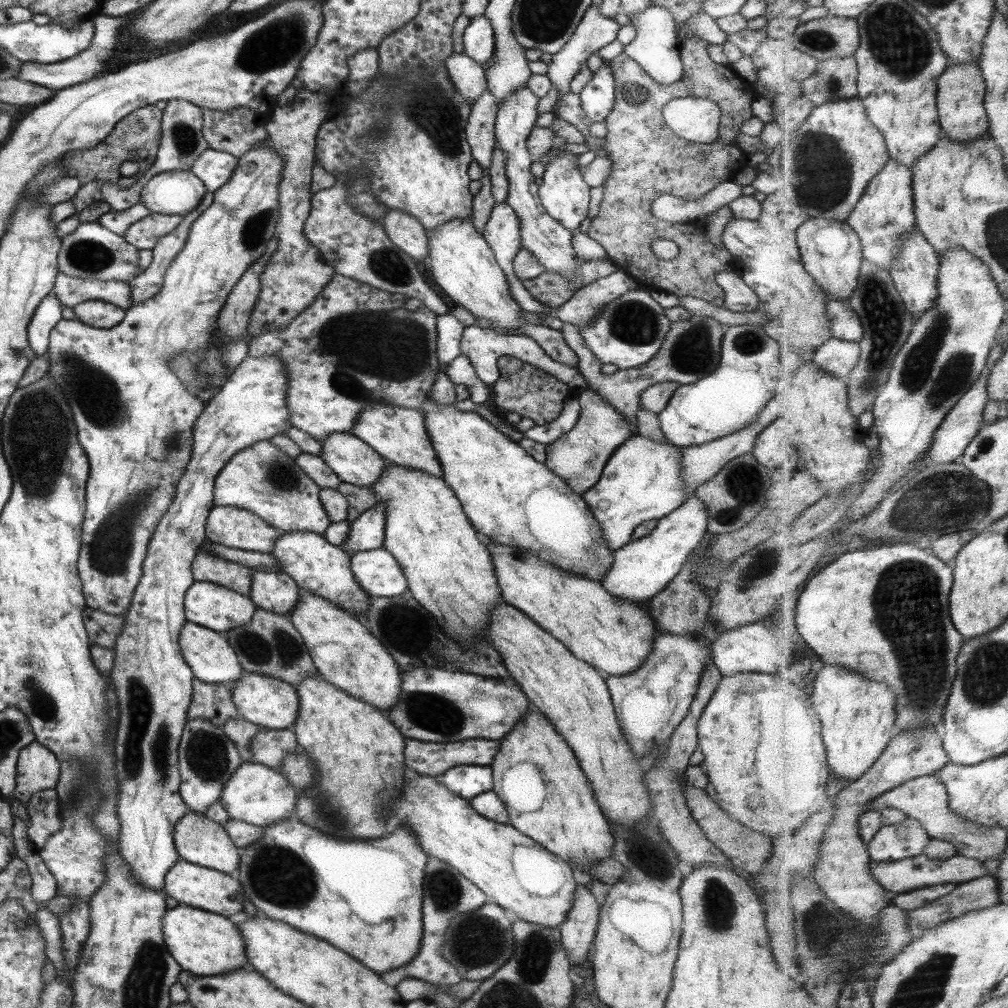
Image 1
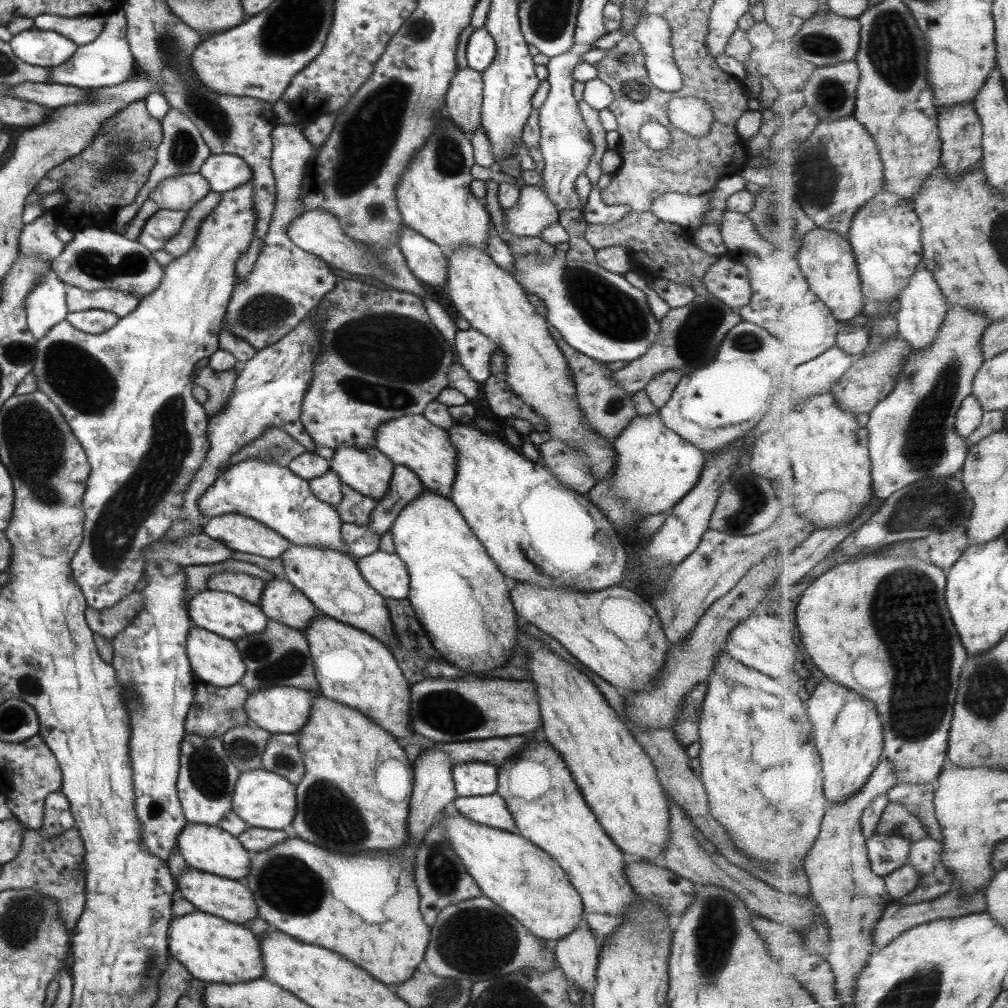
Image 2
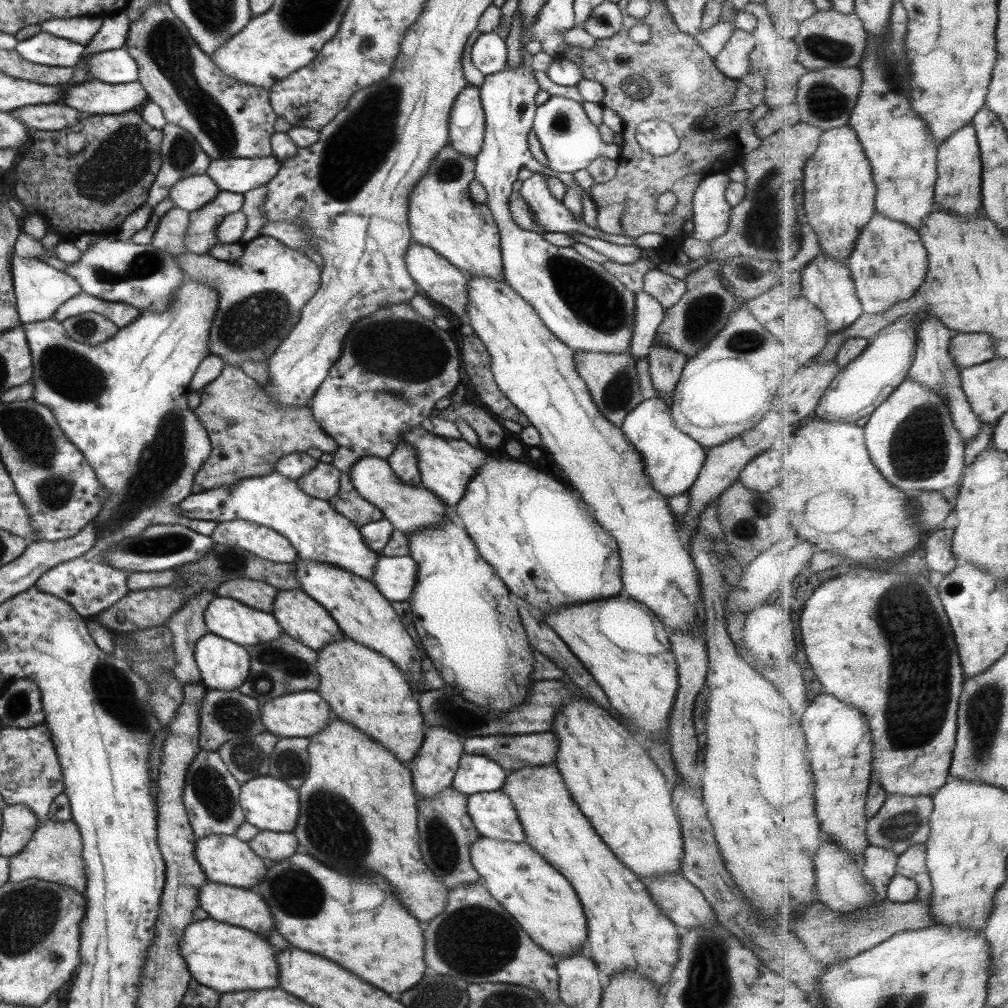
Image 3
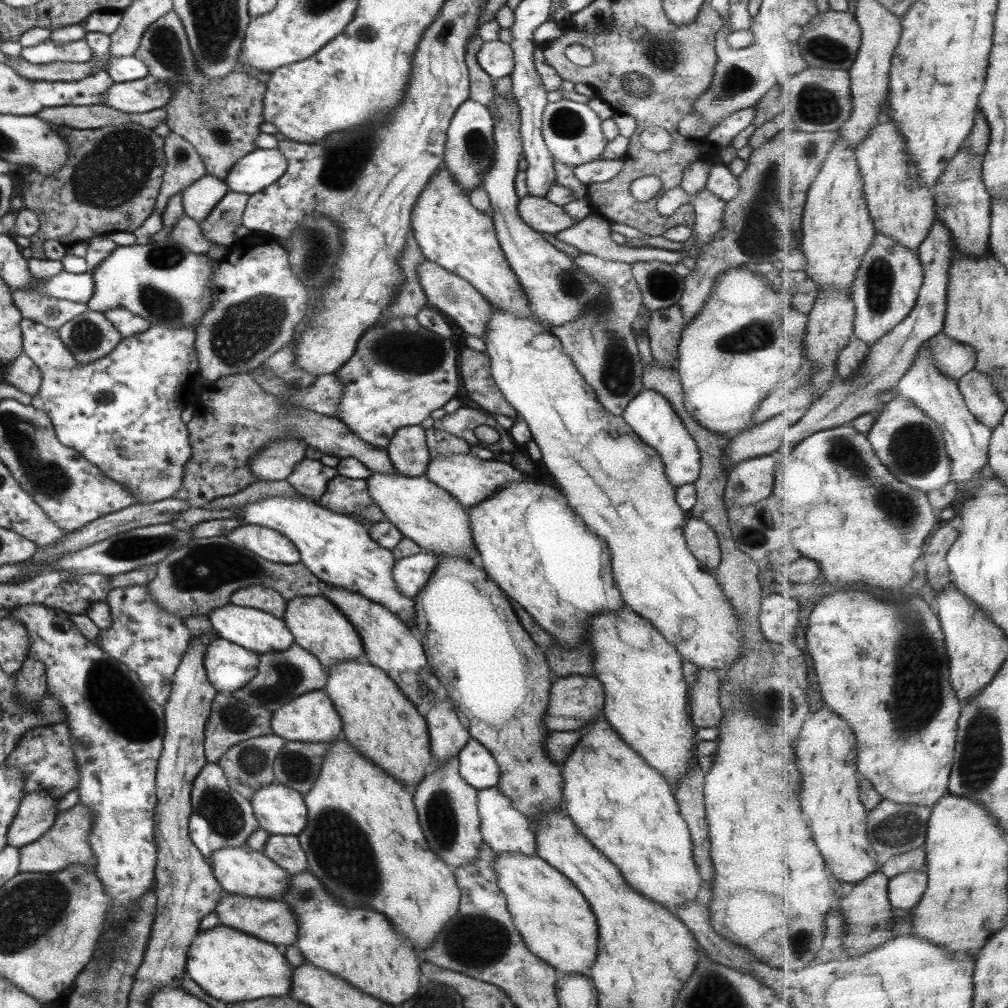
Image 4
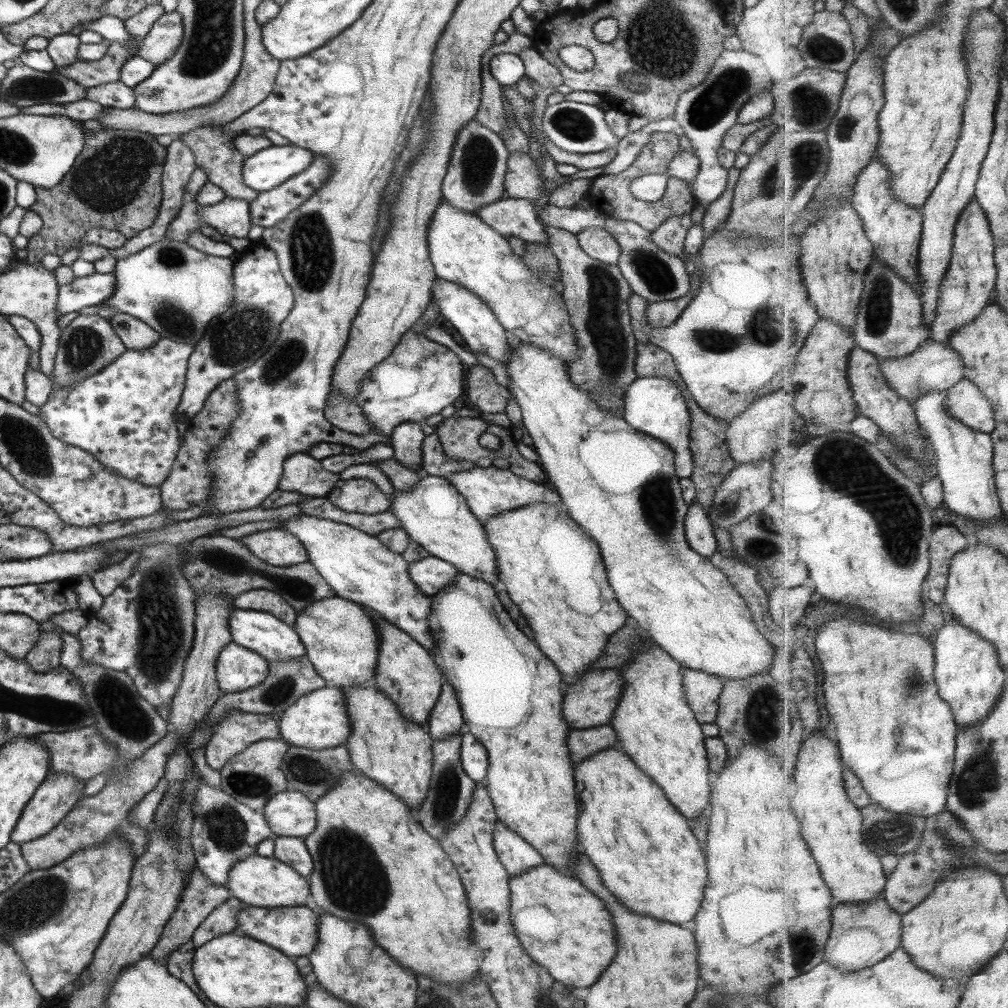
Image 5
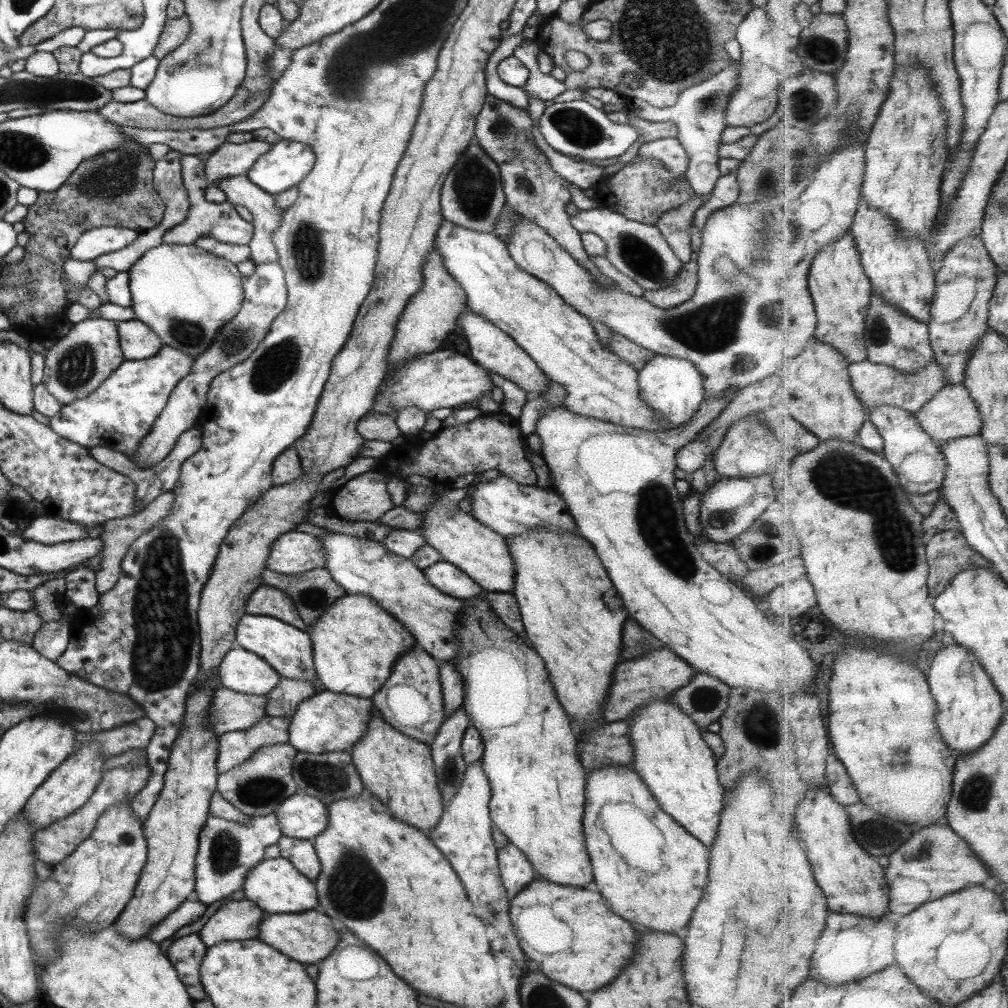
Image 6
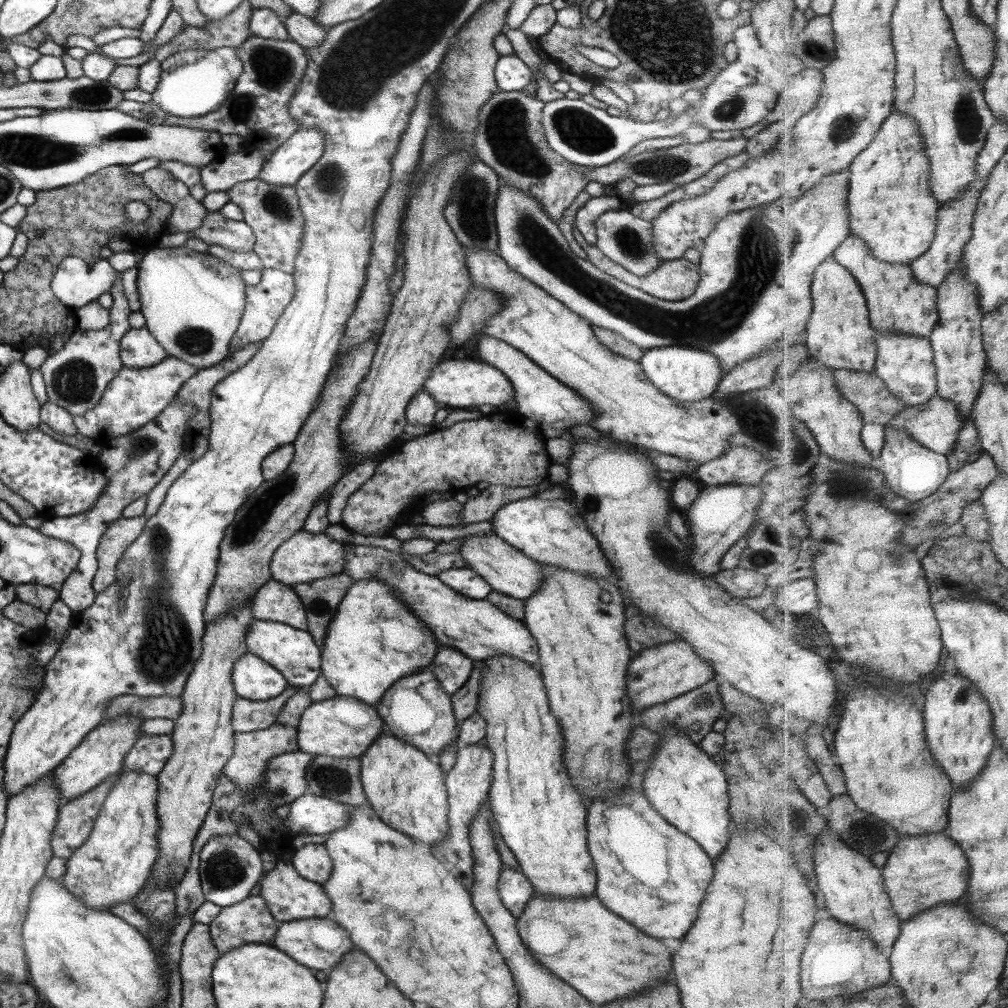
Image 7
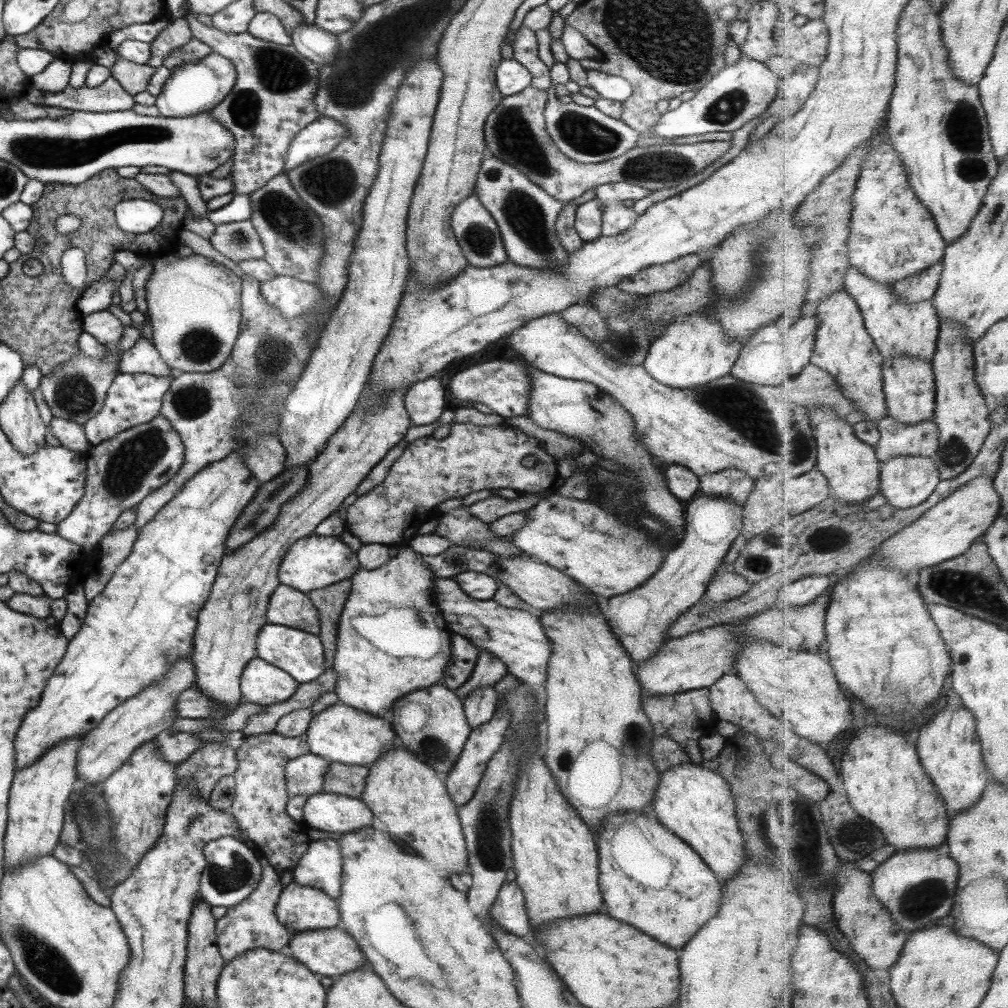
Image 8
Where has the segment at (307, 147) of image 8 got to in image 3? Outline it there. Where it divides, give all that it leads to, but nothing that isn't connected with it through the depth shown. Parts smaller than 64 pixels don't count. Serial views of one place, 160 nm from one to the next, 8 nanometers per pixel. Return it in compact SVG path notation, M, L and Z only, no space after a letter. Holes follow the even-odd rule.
M273 156L265 158L229 158L210 160L205 171L219 190L233 194L262 189L280 168Z

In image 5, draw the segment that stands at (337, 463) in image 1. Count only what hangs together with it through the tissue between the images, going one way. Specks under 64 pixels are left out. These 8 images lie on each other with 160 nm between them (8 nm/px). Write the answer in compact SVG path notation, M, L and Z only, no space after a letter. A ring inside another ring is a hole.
M423 474L409 490L395 490L387 499L387 507L399 520L399 528L409 536L410 541L419 544L431 557L451 564L460 574L491 585L498 582L495 553L487 544L482 524L471 515L463 495L444 477Z

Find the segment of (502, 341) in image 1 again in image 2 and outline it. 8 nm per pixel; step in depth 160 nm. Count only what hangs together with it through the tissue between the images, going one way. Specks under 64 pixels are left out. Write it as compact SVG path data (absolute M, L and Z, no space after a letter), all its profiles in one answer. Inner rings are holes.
M471 328L456 330L452 348L455 359L463 367L467 376L482 383L489 374L489 361L492 350L497 349L486 336Z

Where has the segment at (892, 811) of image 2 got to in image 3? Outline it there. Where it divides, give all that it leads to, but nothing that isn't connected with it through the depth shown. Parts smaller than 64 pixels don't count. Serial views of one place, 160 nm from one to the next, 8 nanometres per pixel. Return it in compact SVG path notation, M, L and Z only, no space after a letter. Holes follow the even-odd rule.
M889 794L881 810L868 819L870 844L902 855L910 846L926 843L931 834L930 820L933 811L934 800L931 796Z

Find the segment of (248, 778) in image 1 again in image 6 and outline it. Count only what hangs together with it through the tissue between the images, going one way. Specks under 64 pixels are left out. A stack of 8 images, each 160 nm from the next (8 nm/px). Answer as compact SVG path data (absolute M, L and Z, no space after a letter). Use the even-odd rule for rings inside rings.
M295 792L274 810L275 823L287 838L312 840L328 823L326 806L314 796Z

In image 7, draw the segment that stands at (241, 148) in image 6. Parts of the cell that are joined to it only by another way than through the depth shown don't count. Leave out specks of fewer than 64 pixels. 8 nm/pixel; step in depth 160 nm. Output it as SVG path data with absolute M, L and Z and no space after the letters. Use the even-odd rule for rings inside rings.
M256 150L227 154L199 169L206 192L226 192L239 182L253 180L261 171L263 157Z

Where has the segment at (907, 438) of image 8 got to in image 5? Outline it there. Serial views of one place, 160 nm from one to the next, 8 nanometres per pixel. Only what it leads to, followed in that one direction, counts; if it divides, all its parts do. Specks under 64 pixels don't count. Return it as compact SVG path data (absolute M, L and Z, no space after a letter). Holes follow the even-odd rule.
M967 377L949 388L946 407L957 420L975 430L992 433L998 426L991 400Z

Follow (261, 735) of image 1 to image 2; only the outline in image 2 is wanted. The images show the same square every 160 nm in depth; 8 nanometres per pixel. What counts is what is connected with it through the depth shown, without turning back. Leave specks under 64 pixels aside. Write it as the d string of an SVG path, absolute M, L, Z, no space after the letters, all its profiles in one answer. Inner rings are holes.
M271 733L261 753L262 768L285 778L291 784L299 784L304 774L304 764L294 734Z

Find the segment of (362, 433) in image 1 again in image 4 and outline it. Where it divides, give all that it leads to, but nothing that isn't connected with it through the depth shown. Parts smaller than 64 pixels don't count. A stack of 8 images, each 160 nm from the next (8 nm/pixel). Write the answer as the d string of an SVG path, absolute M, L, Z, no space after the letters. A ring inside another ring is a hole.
M459 453L455 455L443 455L430 459L424 475L439 488L443 488L455 497L455 500L464 506L466 510L479 505L479 503L489 499L500 488L503 488L510 482L519 482L526 476L513 468L506 459L496 456L491 459L479 459L470 455L470 453Z

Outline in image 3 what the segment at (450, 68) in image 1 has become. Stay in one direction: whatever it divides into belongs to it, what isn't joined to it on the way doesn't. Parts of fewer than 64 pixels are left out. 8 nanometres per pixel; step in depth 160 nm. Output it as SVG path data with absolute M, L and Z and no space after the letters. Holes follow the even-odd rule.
M466 85L451 107L448 122L448 144L463 157L477 157L484 137L485 117L479 89Z

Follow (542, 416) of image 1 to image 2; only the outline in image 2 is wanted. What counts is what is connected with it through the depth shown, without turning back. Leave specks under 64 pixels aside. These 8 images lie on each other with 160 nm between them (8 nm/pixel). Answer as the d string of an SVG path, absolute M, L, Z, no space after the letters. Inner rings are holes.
M499 349L491 351L489 374L482 382L483 394L491 412L499 418L521 418L527 420L533 431L546 430L544 420L535 414L528 406L521 402L508 388L504 374L504 356Z

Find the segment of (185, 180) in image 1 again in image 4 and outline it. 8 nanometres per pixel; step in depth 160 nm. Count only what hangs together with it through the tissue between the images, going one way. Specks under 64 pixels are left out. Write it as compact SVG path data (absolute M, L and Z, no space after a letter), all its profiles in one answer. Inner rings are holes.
M204 174L191 186L181 190L183 212L196 223L203 222L211 209L227 194L224 181L215 176Z

